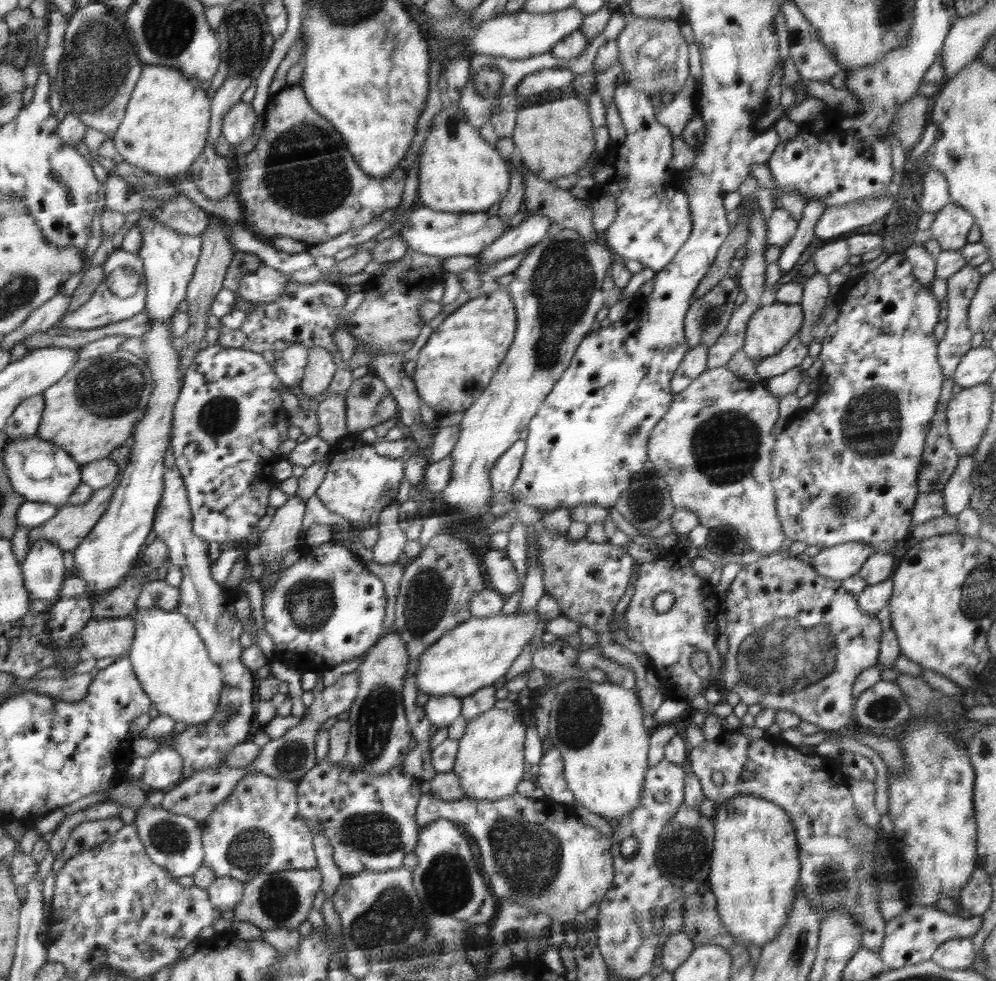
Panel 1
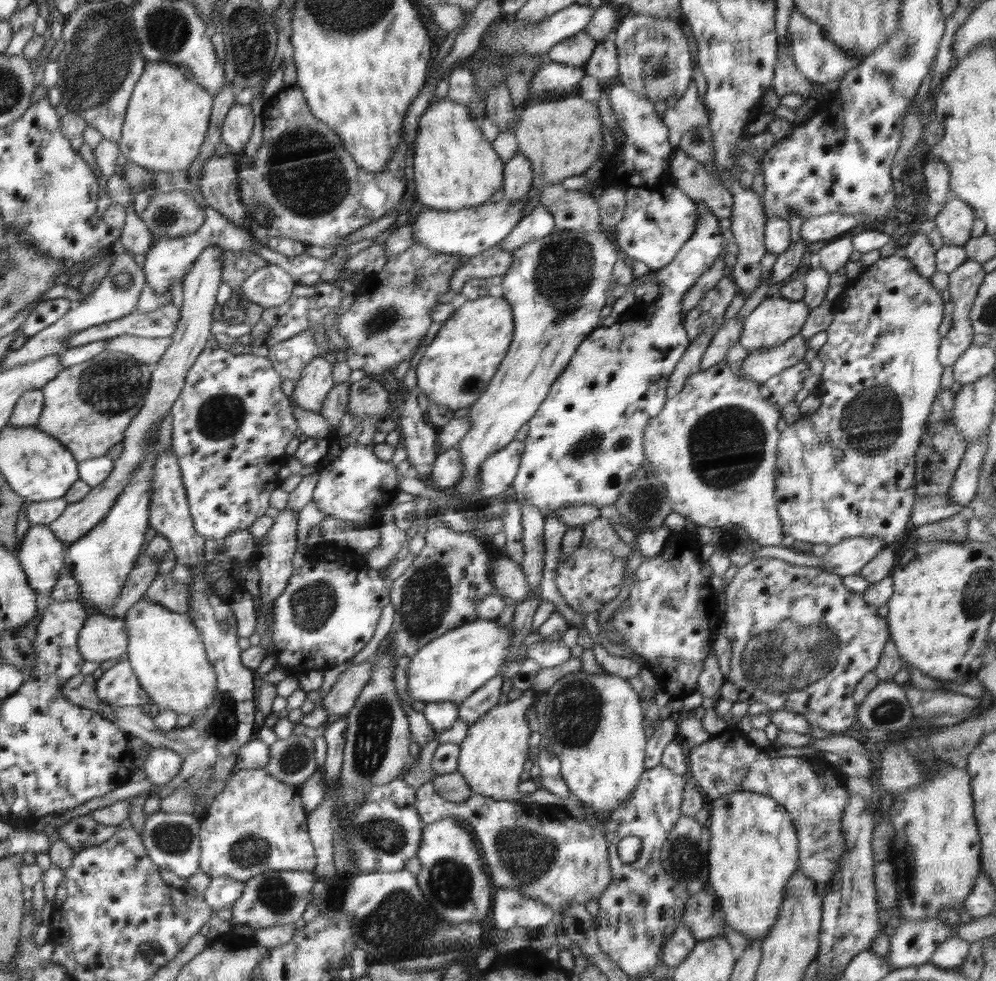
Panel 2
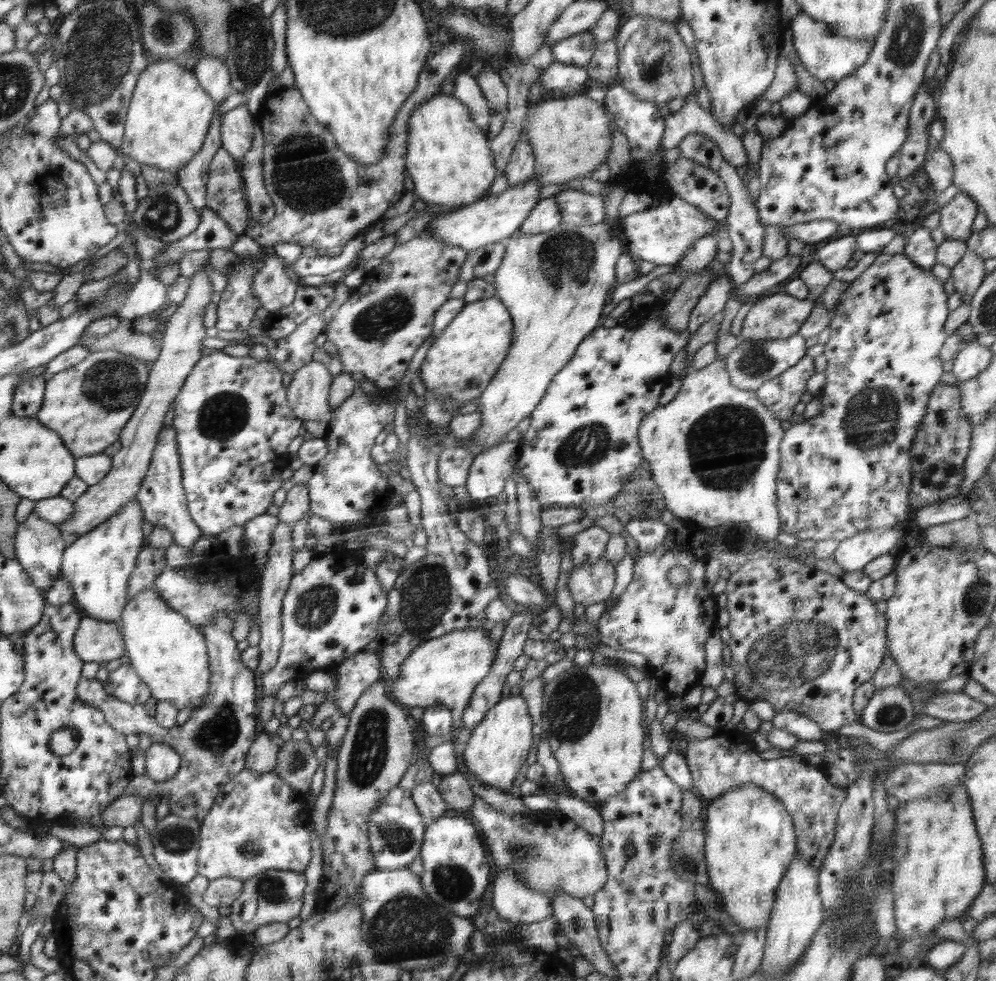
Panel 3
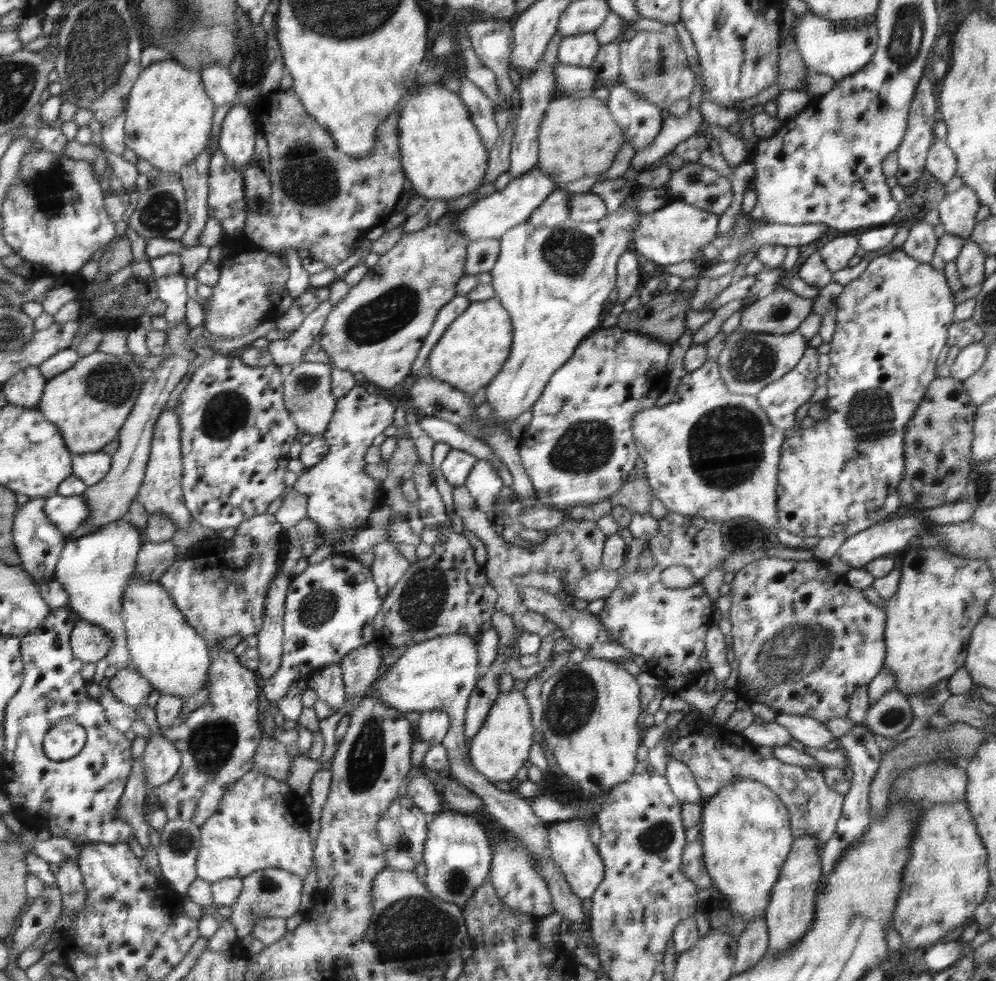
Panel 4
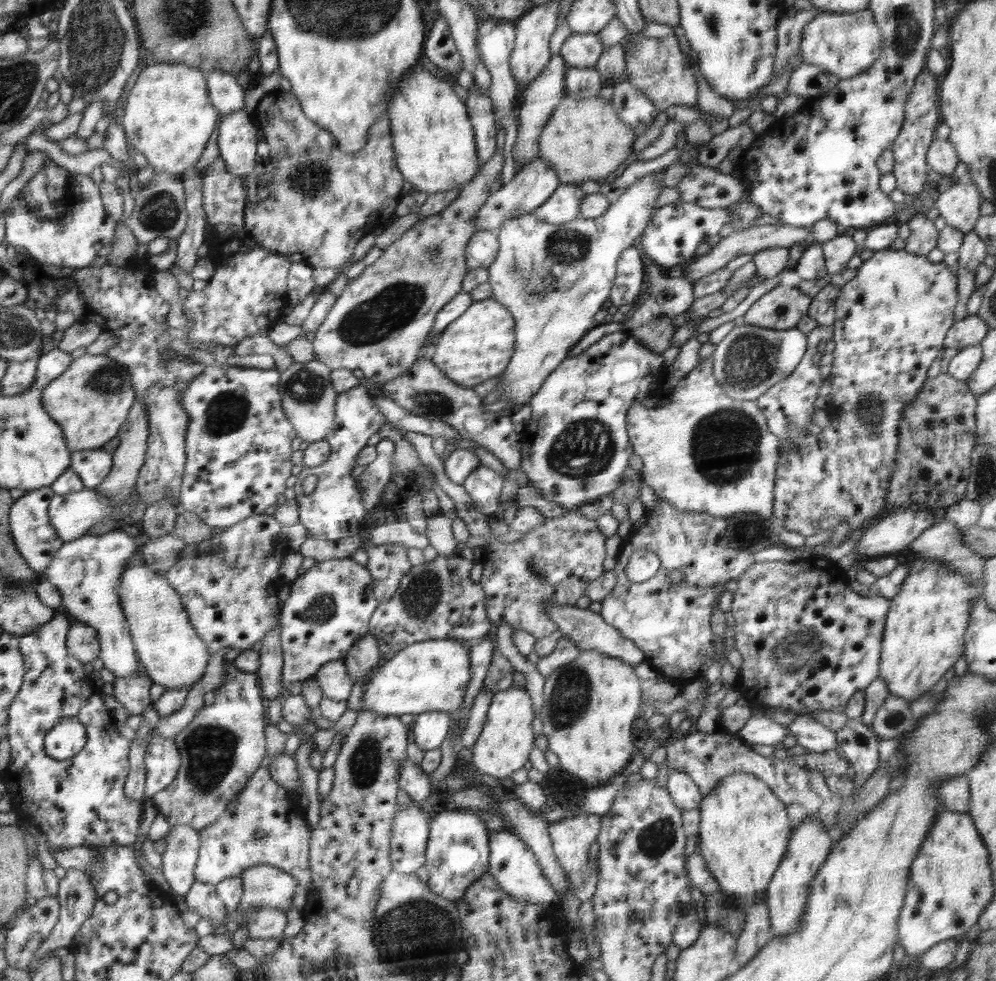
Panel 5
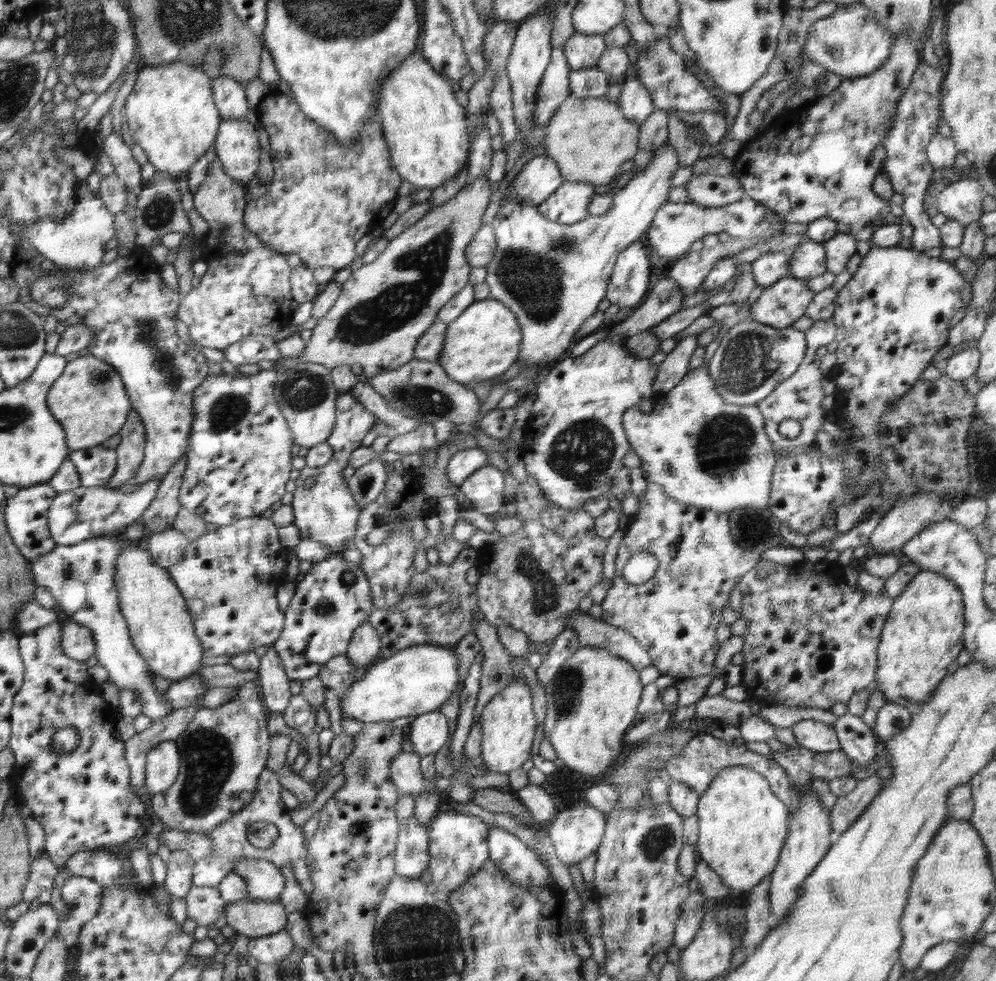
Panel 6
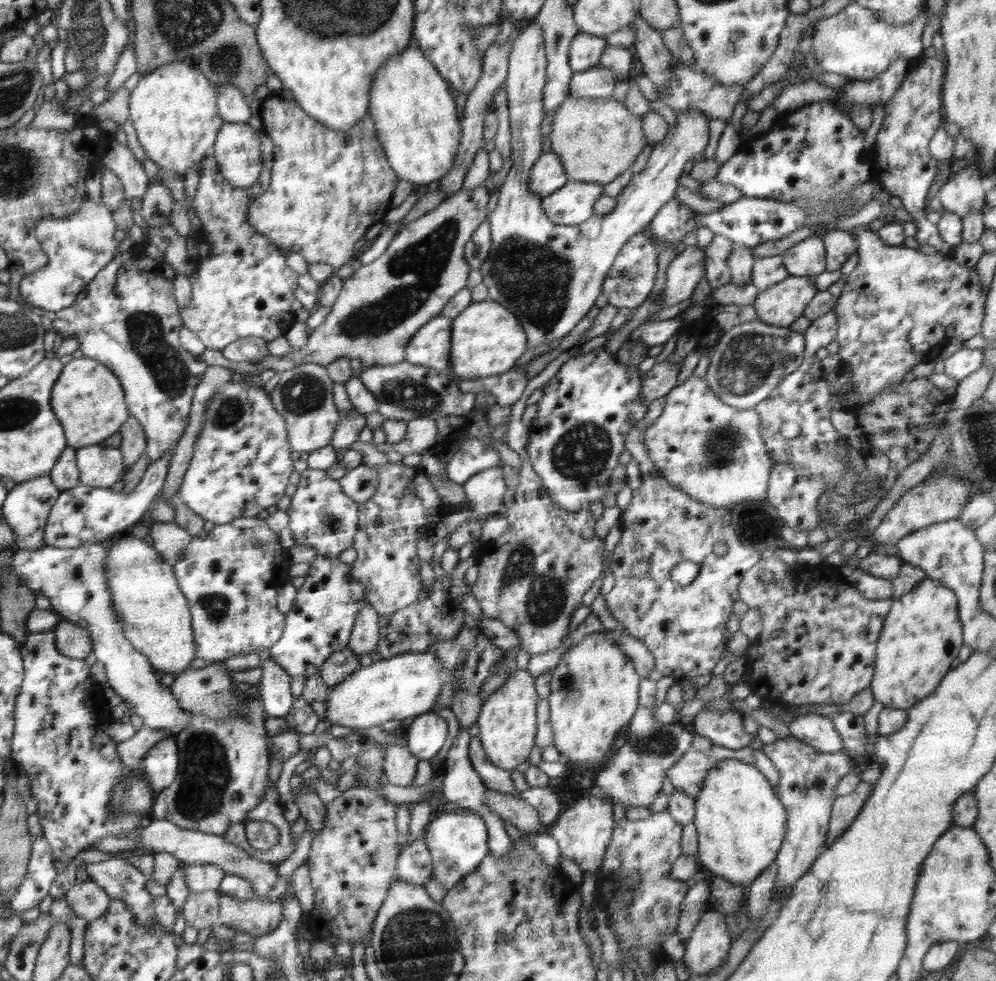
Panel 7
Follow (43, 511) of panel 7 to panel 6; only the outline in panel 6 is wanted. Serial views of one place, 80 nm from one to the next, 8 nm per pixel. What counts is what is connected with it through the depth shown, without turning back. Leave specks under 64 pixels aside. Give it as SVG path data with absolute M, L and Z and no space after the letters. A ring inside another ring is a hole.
M49 482L38 483L29 487L19 487L18 492L5 502L5 523L8 525L10 536L13 537L13 543L30 562L39 559L58 545L52 539L48 523L49 508L56 496L57 492Z

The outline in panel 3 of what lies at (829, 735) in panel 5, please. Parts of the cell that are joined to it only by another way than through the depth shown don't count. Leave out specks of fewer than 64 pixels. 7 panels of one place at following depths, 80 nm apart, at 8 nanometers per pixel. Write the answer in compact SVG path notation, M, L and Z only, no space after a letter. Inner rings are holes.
M793 710L776 712L771 722L776 728L787 730L801 741L823 741L823 731L818 723Z

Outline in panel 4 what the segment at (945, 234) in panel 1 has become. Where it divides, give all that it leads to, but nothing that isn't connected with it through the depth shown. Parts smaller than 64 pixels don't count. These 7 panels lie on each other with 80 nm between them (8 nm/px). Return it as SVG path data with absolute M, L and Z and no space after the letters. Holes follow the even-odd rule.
M963 185L952 194L945 194L937 206L945 232L969 238L977 223L975 216L980 205L974 190L968 186Z

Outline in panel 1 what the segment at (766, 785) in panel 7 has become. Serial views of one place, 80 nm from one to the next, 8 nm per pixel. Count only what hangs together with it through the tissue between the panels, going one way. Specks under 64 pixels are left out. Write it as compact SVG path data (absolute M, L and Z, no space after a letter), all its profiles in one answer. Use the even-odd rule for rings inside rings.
M738 795L717 804L708 883L722 924L732 936L764 946L785 926L800 880L795 826L777 804L754 795Z

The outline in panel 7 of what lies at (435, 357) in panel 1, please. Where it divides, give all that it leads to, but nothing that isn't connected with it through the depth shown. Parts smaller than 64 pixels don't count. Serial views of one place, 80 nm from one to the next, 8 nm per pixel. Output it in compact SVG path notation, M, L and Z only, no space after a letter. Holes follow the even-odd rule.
M494 300L474 302L452 319L449 361L458 379L483 379L512 369L527 350L524 328L514 313Z

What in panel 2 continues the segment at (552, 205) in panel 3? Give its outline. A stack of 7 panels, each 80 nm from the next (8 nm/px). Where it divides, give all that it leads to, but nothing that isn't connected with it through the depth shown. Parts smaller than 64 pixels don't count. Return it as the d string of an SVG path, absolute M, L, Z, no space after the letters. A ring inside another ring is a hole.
M538 205L530 214L523 216L512 232L498 244L498 248L512 253L531 240L550 234L555 228L552 213L544 206Z

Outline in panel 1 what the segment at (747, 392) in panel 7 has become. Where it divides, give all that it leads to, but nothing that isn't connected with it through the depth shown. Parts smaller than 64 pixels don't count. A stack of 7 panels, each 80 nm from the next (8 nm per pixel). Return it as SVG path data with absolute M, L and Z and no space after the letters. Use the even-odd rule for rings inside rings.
M794 335L777 353L757 360L756 372L761 378L769 379L798 367L806 356L808 356L807 344L804 344L798 335Z

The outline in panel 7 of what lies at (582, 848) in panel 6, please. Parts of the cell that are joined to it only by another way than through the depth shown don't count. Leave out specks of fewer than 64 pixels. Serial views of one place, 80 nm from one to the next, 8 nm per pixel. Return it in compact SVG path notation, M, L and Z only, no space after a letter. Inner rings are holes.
M593 795L576 802L557 819L548 832L557 840L561 855L576 862L584 874L597 875L613 835L613 805Z

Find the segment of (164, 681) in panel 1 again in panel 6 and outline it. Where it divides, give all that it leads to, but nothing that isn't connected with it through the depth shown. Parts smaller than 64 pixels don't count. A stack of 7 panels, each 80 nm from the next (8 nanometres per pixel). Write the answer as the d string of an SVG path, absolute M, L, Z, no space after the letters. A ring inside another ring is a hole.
M137 544L128 545L118 557L117 592L122 592L121 612L129 624L133 645L145 658L149 672L172 682L198 674L205 657L204 648L193 628L184 597L168 569L156 564L154 556Z

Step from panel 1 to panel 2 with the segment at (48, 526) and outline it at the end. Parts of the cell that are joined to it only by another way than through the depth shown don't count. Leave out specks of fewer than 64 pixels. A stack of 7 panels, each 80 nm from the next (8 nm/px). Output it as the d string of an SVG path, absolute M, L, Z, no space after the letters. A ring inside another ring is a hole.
M214 244L202 252L202 255L194 262L191 270L187 272L184 279L183 290L178 298L179 314L176 320L177 325L171 334L172 342L162 355L162 358L155 363L155 369L152 374L148 394L146 394L144 404L140 407L137 415L125 432L123 440L123 451L120 456L114 460L114 468L109 474L109 478L98 486L91 487L90 492L84 498L75 503L69 503L65 512L59 516L53 523L48 526L55 532L55 535L62 540L63 544L70 546L77 542L78 539L84 538L89 531L92 531L102 519L112 510L115 503L122 495L122 492L131 483L131 478L135 470L151 450L149 445L149 434L151 428L161 424L165 414L169 414L173 404L181 395L185 384L185 379L194 363L197 362L198 356L207 347L206 342L211 336L212 312L217 303L218 287L221 286L222 278L222 252L225 245Z

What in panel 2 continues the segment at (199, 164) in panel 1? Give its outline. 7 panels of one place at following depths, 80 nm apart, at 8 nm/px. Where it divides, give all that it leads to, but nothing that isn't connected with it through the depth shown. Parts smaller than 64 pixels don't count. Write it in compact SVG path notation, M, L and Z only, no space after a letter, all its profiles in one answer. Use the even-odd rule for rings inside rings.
M232 153L224 157L211 157L201 168L198 186L208 206L217 209L222 216L242 228L246 222L246 208L238 198L237 163L237 156Z

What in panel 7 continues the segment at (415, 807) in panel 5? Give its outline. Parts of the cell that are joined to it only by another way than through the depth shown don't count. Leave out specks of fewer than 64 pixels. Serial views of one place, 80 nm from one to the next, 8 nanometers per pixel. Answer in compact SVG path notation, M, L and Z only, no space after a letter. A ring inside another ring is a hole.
M423 835L414 840L398 857L398 878L423 886L432 876L432 857Z

